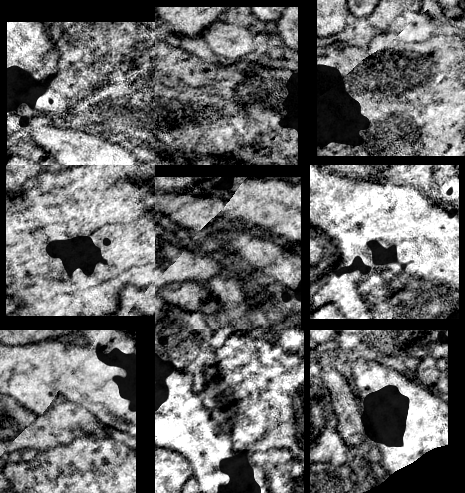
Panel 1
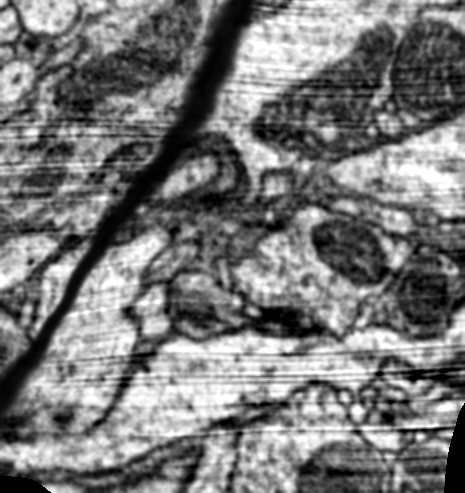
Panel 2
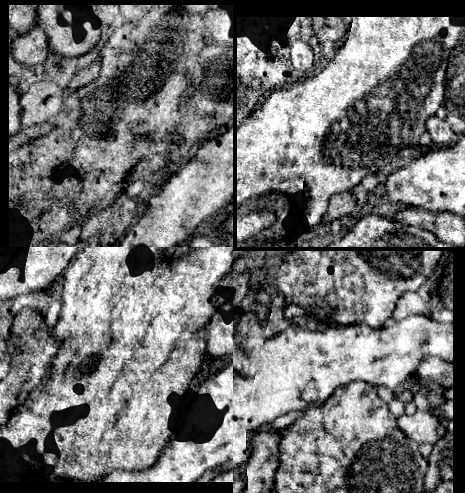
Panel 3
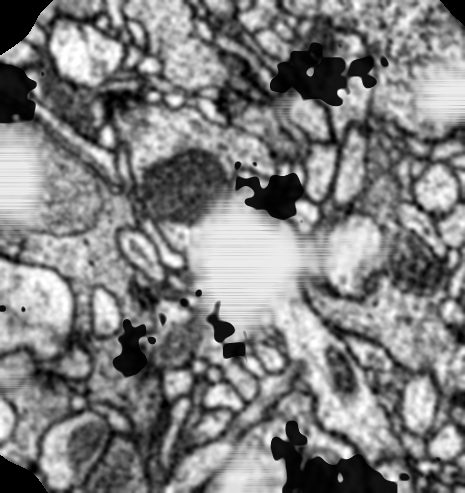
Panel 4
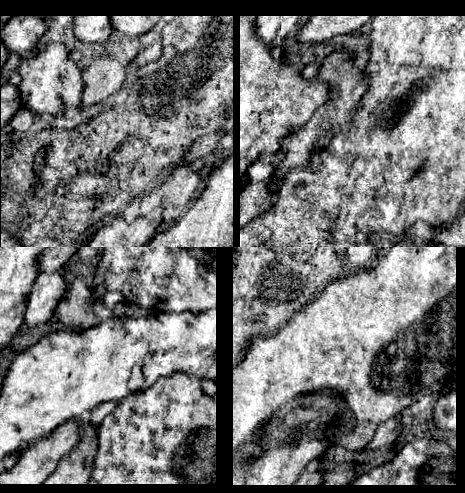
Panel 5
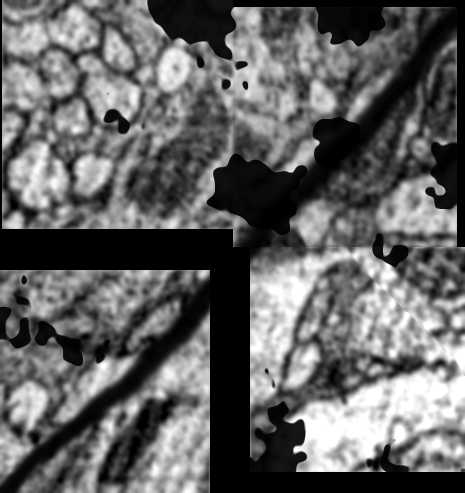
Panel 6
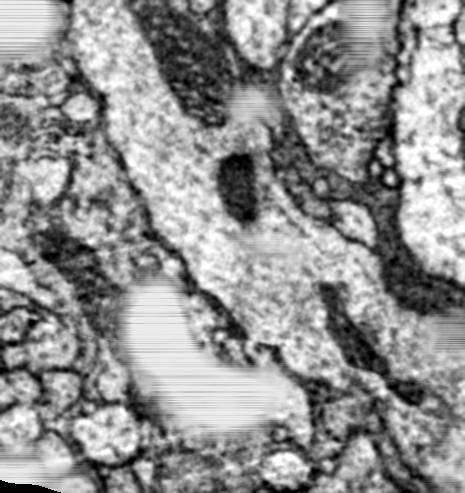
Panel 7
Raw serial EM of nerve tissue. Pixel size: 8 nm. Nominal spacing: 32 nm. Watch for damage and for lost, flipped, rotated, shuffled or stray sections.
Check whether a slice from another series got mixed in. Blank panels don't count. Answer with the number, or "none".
4

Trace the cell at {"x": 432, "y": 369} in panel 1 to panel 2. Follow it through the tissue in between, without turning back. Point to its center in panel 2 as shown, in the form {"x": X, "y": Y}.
{"x": 391, "y": 127}

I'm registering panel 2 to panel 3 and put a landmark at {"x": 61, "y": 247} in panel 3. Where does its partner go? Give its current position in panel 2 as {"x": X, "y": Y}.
{"x": 41, "y": 242}

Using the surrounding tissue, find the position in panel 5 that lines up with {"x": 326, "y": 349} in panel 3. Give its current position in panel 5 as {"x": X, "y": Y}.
{"x": 149, "y": 338}

